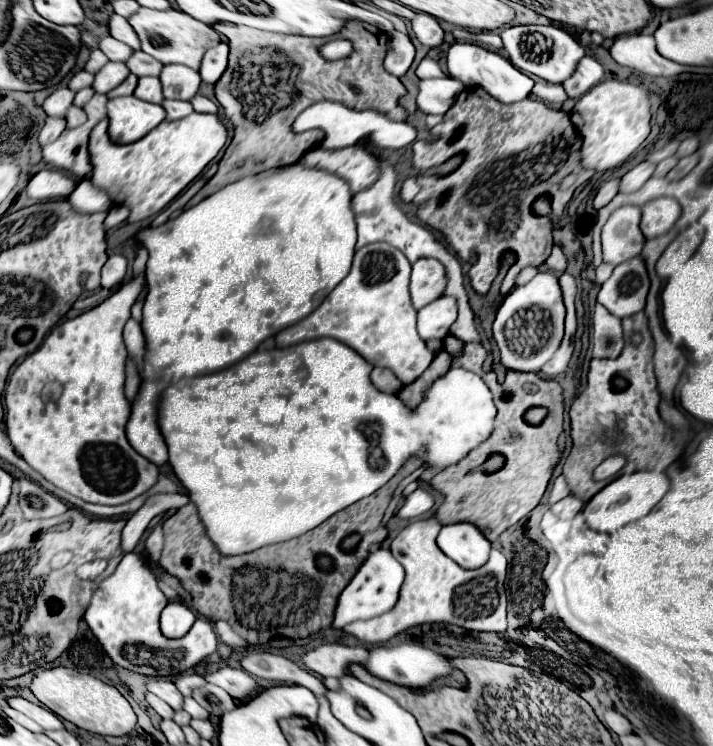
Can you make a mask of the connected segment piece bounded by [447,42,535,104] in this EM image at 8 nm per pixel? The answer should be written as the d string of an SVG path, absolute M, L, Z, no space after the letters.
M467 42L451 44L449 54L447 54L447 70L449 70L451 76L459 78L465 84L473 84L473 86L485 88L493 98L497 98L503 104L513 104L513 102L525 100L531 94L531 88L535 84L533 78L529 78L527 74L517 70L501 54L491 52L491 50L487 50L483 46L477 46L477 44L467 44Z

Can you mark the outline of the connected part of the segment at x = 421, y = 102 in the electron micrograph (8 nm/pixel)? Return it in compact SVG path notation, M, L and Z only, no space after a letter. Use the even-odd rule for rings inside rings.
M451 78L451 86L429 86L429 82L423 82L419 84L417 108L423 114L445 114L461 90L463 84L455 78Z

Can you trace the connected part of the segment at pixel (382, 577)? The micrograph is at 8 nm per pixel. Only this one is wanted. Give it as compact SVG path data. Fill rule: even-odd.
M379 548L375 554L371 554L363 562L363 566L353 576L353 580L341 592L339 606L335 610L333 628L345 628L353 620L375 618L375 616L381 616L381 614L389 612L397 604L397 600L399 600L401 584L403 584L403 568L401 568L401 564L391 556L389 550Z

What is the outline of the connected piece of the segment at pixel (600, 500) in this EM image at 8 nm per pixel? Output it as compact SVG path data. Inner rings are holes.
M633 472L623 474L615 478L611 484L607 484L601 492L597 492L583 508L585 522L591 530L597 532L613 532L633 520L643 518L651 512L651 508L665 496L669 490L669 478L665 472Z

